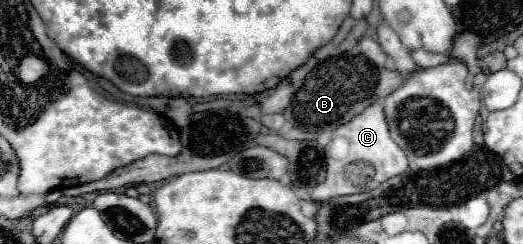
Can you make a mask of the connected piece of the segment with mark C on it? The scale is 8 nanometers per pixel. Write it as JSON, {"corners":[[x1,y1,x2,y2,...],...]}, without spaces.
{"corners":[[382,99,370,105,362,115,354,117,350,123,340,125,334,131,334,139,326,147,326,161,328,161,328,177,324,183,316,185,312,191,312,201,328,201,332,197,340,197,346,193,360,193,368,189,376,189,384,181,394,175,402,175,408,171,423,171,412,165,402,147,390,137,390,129,386,125,386,115,382,109]]}

